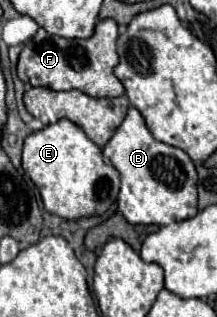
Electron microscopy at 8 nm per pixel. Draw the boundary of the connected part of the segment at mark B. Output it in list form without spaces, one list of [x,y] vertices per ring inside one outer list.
[[[129,107],[123,123],[103,147],[103,155],[121,175],[117,205],[129,223],[167,225],[197,213],[197,171],[191,157],[183,149],[157,141],[135,107]]]

